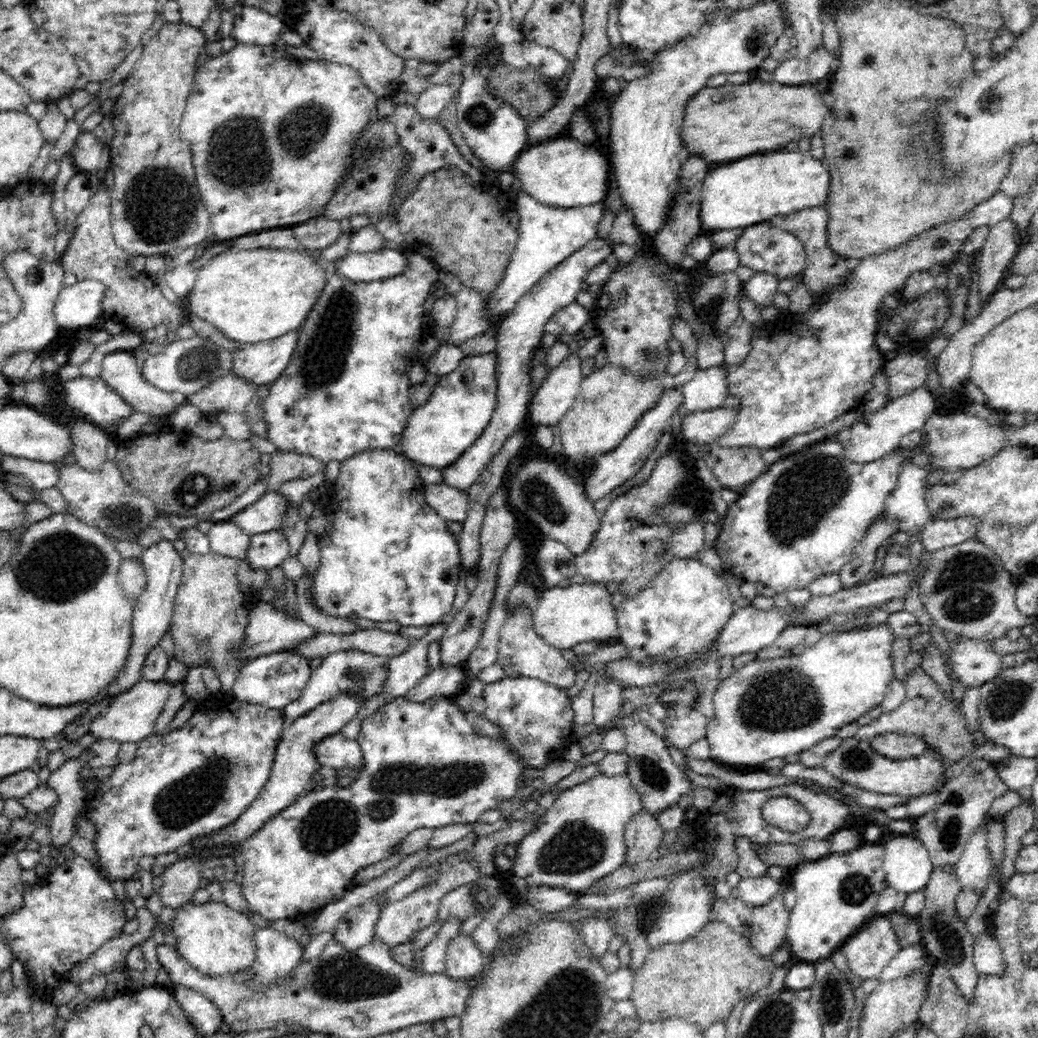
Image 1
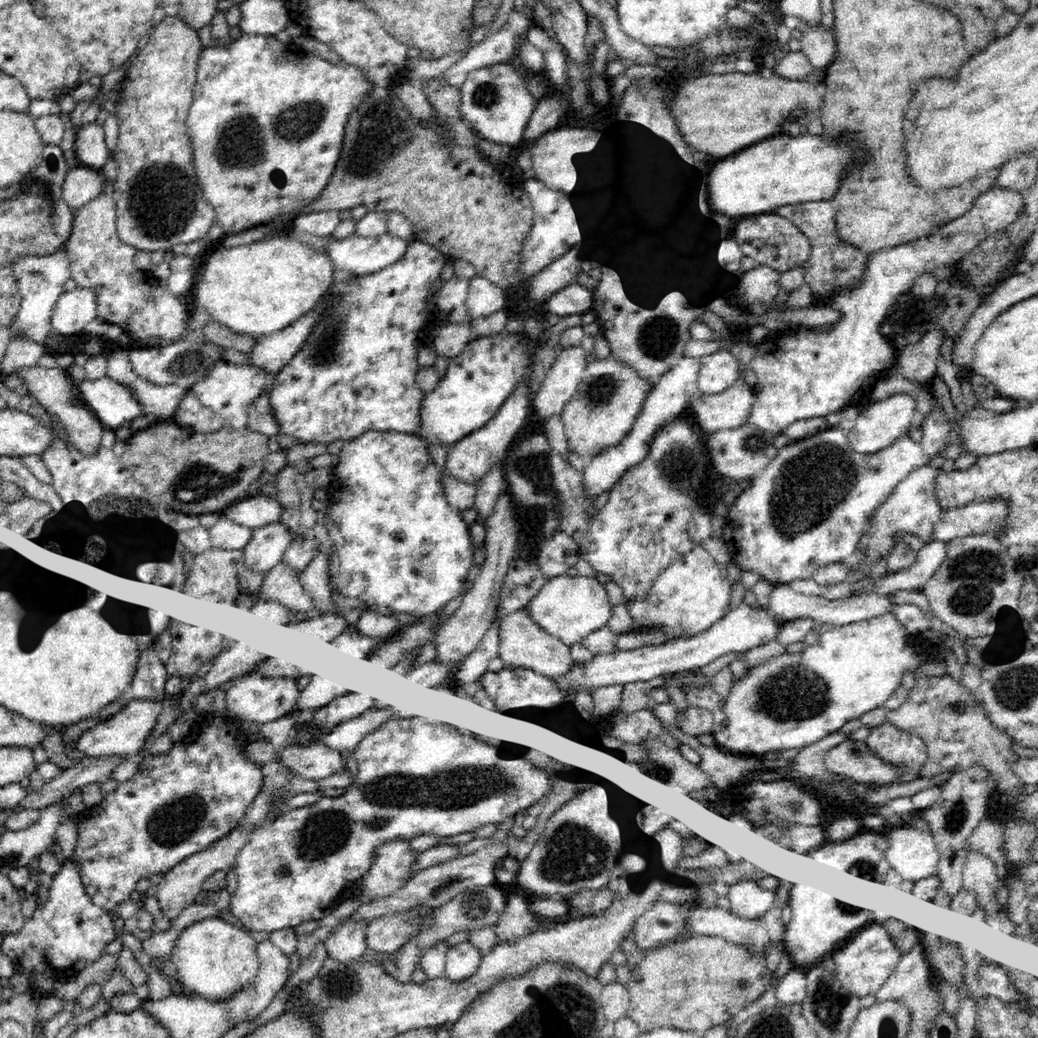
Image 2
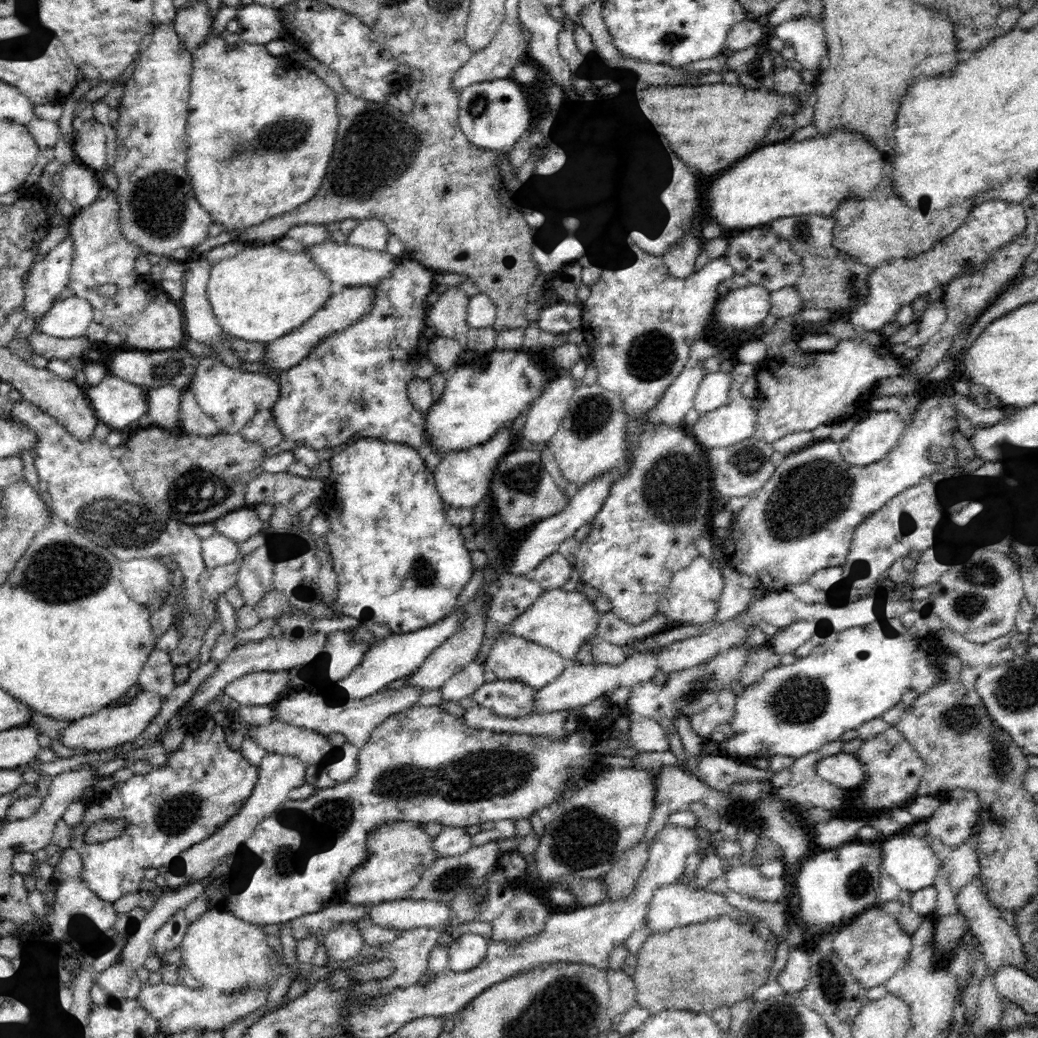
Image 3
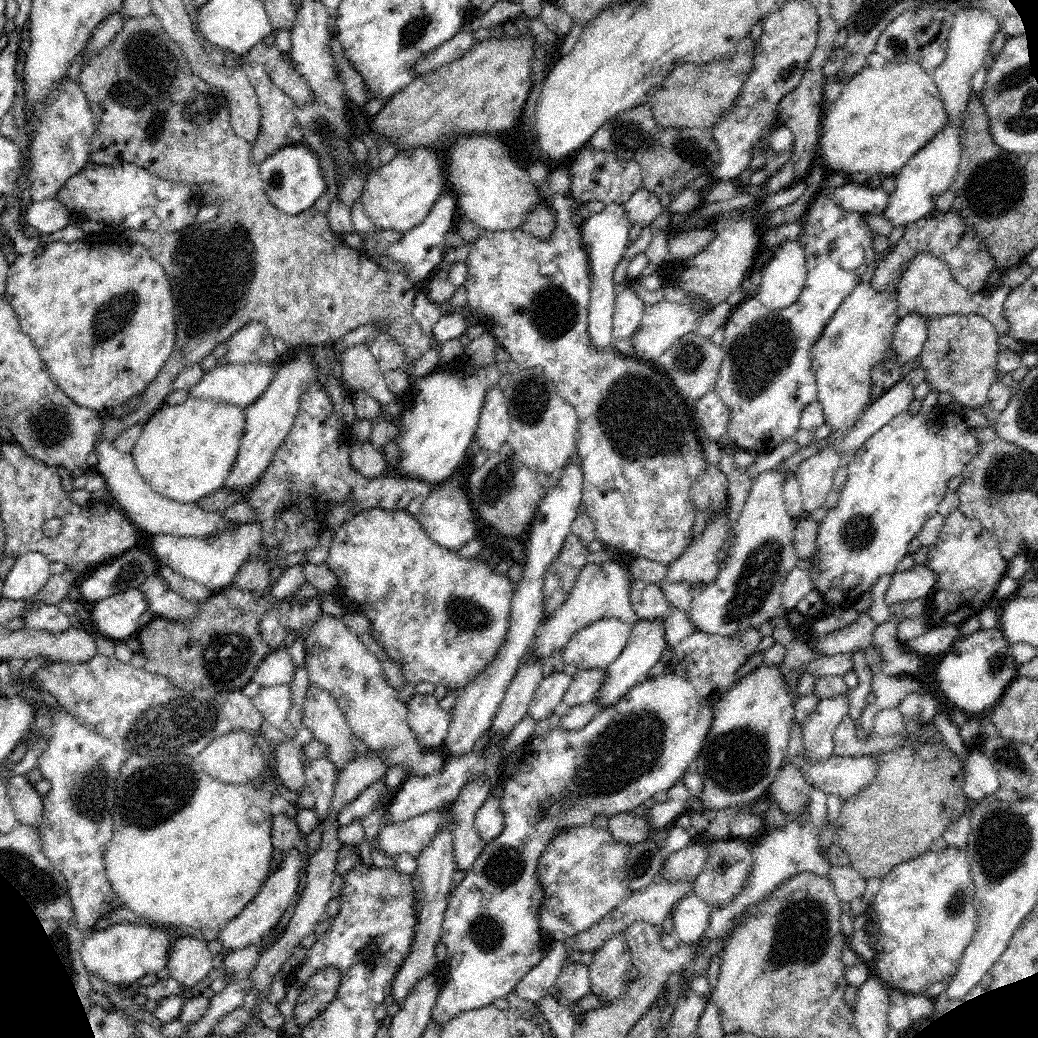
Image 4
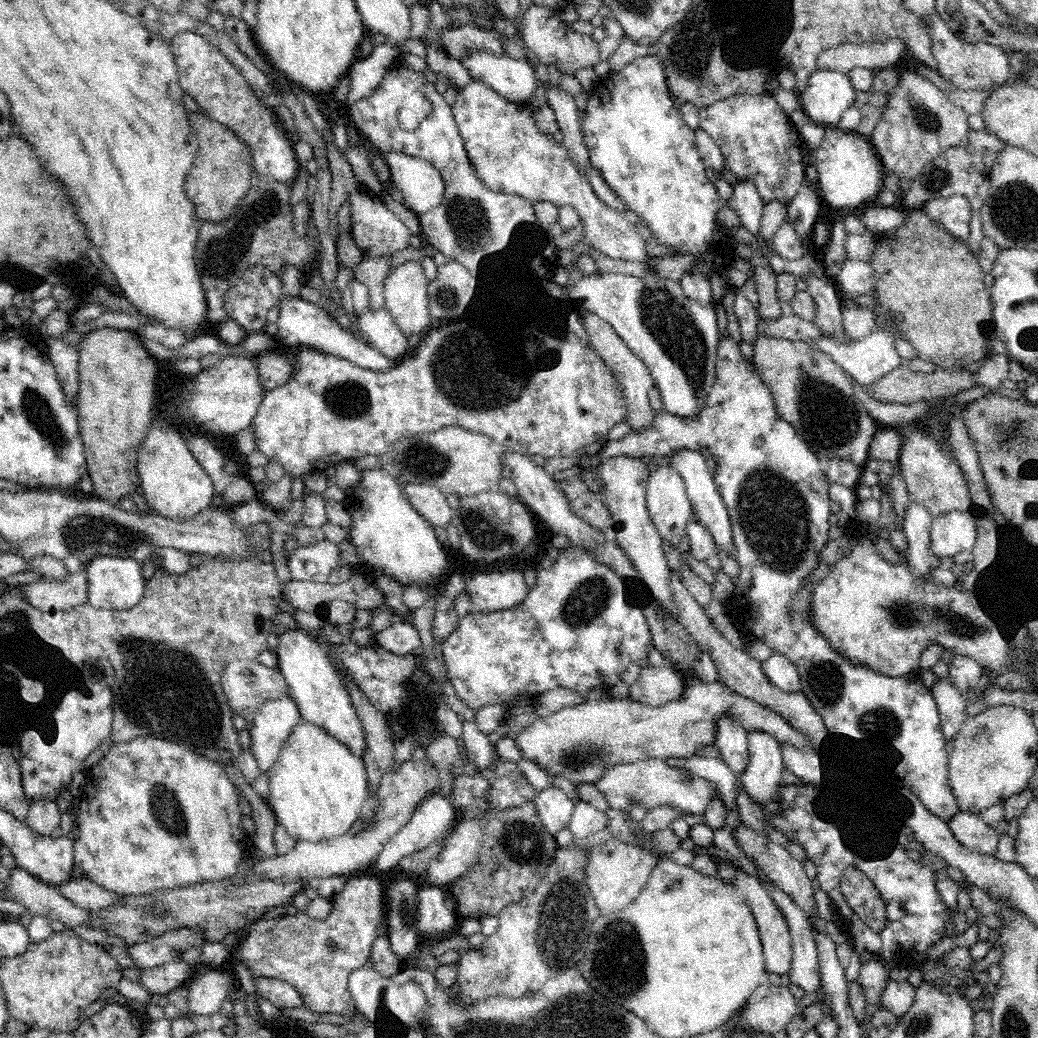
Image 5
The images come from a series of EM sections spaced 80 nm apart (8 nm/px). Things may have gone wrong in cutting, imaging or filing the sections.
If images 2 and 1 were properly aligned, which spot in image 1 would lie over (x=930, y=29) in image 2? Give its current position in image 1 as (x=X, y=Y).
(x=927, y=36)

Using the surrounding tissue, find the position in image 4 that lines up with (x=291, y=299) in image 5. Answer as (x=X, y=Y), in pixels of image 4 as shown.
(x=622, y=219)

